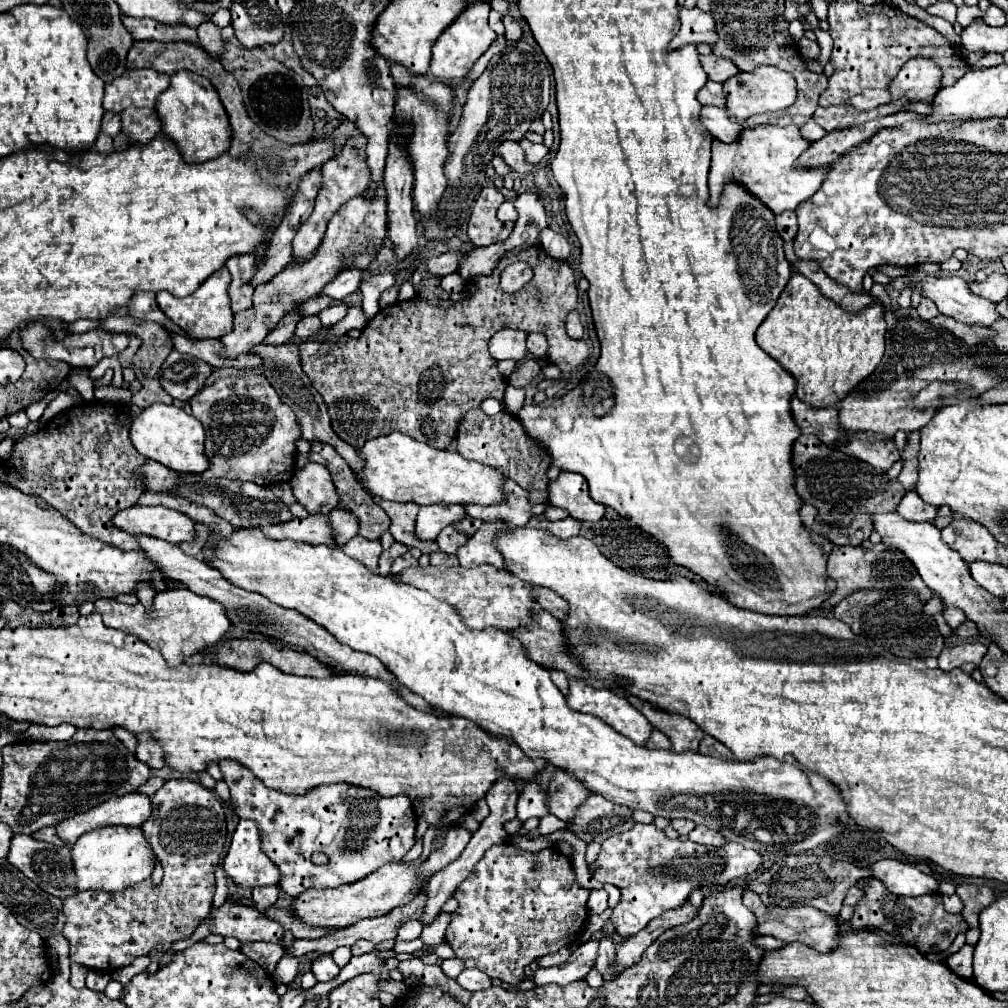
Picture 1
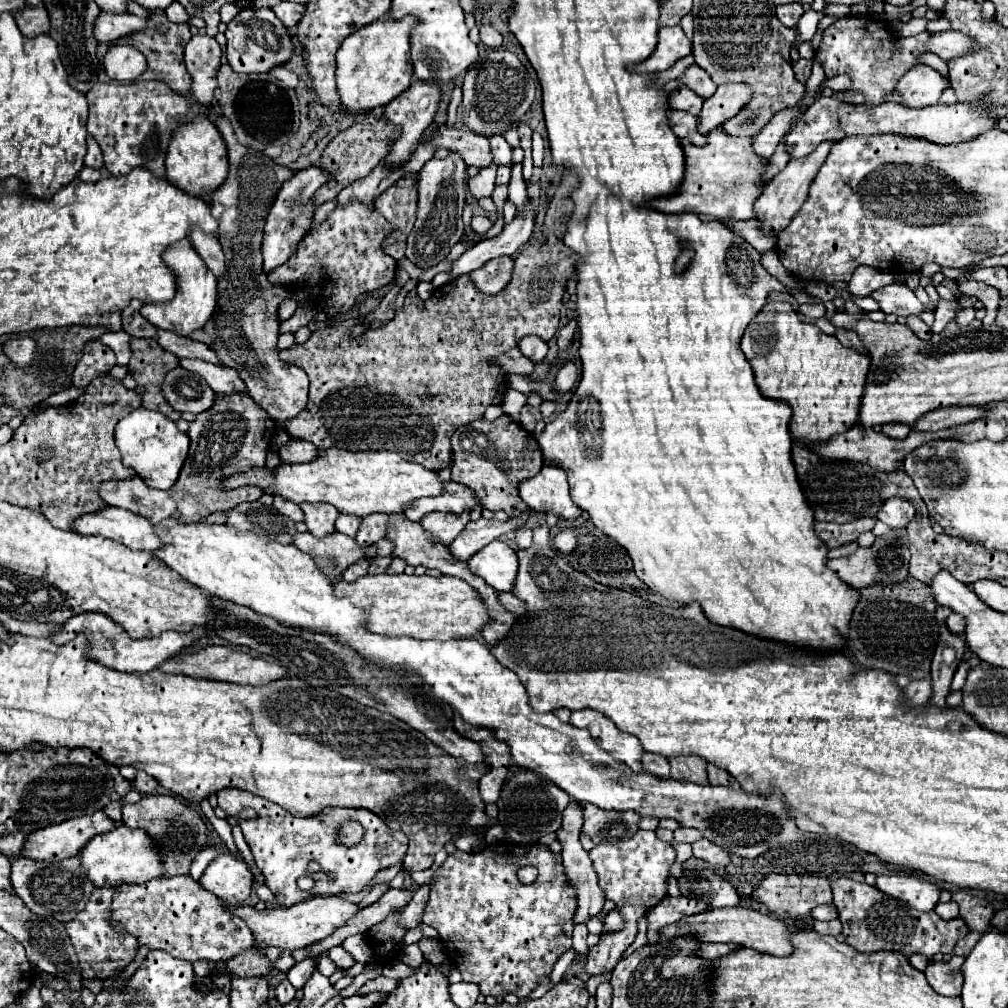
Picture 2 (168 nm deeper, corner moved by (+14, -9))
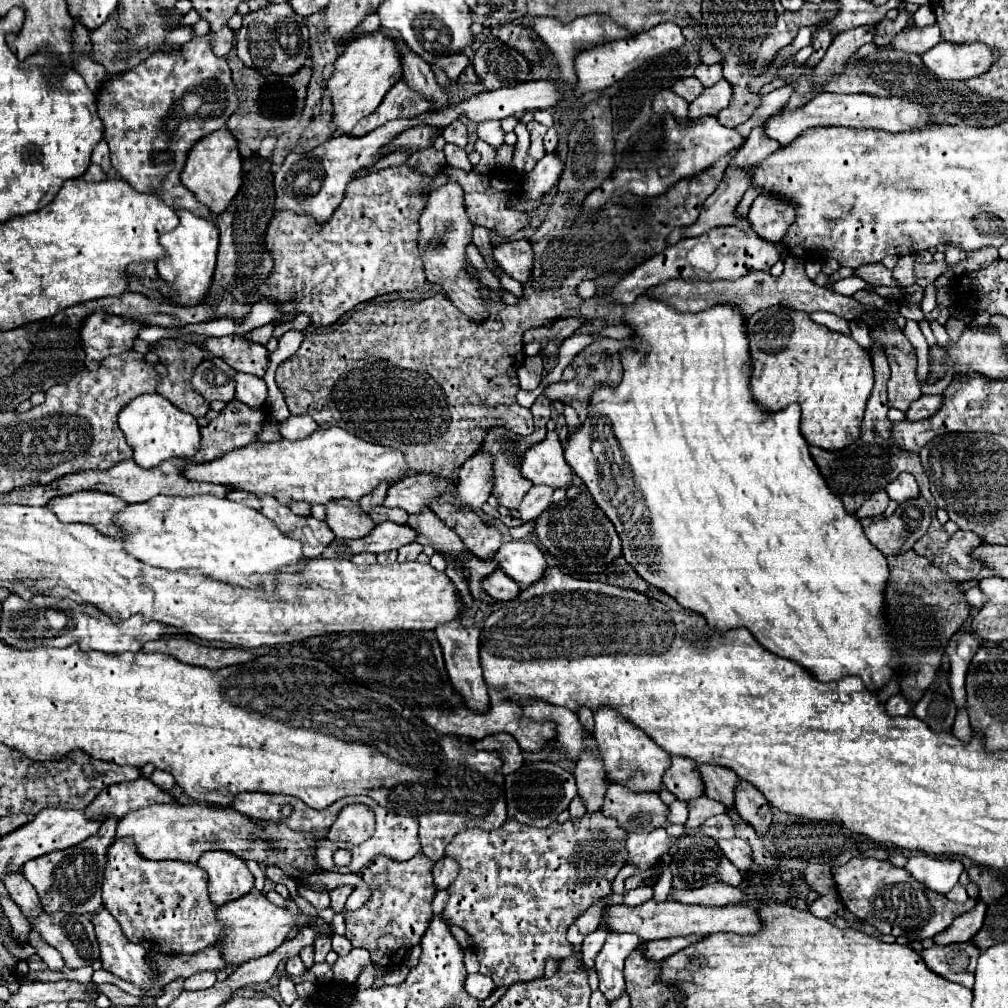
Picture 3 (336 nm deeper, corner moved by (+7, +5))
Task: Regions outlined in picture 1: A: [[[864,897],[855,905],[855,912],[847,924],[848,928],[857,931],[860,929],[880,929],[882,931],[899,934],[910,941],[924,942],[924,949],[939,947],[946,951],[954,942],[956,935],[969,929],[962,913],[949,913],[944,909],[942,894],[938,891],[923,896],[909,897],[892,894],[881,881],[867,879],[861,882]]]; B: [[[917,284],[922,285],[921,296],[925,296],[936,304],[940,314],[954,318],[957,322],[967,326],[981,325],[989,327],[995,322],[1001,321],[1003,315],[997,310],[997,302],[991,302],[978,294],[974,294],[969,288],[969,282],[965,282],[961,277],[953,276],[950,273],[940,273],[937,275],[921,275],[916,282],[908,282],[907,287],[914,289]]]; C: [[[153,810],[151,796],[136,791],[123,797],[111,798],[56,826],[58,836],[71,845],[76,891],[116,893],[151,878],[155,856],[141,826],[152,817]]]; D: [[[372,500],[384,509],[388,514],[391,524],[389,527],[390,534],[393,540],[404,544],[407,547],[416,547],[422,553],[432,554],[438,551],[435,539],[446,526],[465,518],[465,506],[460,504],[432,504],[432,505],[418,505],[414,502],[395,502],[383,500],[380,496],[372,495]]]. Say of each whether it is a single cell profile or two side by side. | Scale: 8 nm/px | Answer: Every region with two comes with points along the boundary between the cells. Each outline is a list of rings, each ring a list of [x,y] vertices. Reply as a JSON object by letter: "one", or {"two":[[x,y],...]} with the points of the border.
{"A":"one","B":"one","C":{"two":[[140,829],[129,828],[123,825],[104,826],[82,833],[71,845]]},"D":{"two":[[420,506],[414,521],[414,535],[420,540],[434,541]]}}

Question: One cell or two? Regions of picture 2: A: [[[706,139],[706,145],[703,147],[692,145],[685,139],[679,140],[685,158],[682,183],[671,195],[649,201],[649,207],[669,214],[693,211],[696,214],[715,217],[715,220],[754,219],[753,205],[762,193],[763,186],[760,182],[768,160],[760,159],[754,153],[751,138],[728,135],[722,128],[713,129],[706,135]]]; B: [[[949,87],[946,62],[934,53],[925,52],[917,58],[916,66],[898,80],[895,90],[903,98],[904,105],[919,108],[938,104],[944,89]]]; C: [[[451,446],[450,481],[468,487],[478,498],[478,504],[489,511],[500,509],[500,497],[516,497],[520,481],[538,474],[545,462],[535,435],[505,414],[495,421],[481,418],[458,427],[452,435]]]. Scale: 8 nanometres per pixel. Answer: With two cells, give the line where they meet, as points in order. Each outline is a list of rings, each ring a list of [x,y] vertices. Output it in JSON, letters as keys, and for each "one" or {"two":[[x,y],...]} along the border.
{"A":"one","B":{"two":[[917,64],[927,64],[935,68],[943,76],[948,77]]},"C":"one"}

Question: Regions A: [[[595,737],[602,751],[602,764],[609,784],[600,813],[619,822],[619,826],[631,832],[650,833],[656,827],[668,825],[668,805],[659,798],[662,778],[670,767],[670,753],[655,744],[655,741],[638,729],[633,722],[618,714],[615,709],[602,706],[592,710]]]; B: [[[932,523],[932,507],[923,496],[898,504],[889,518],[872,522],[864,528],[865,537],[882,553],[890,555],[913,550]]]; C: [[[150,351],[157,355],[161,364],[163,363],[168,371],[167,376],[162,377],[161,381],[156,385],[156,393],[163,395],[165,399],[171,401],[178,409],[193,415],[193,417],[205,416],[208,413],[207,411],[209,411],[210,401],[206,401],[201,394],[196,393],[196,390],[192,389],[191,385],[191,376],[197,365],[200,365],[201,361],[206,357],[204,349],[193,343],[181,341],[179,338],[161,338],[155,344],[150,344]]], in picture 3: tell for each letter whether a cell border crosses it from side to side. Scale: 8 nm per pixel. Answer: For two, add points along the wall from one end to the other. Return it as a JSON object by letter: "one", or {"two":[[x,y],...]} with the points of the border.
{"A":{"two":[[609,782],[613,781],[624,784],[635,791],[657,792]]},"B":"one","C":"one"}

